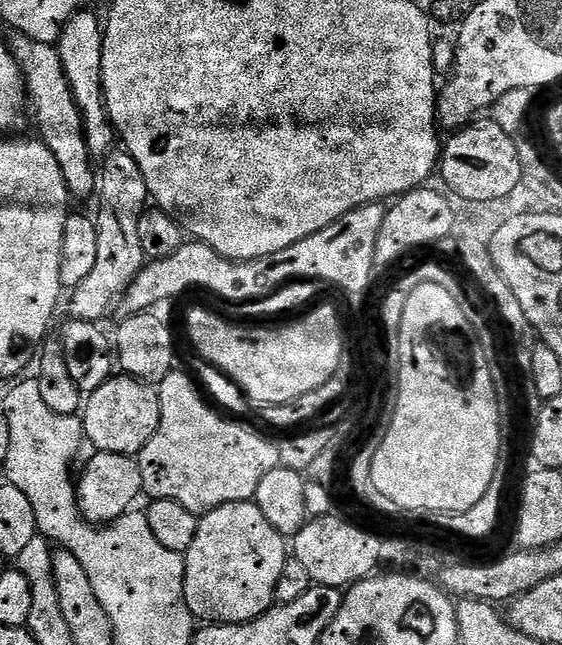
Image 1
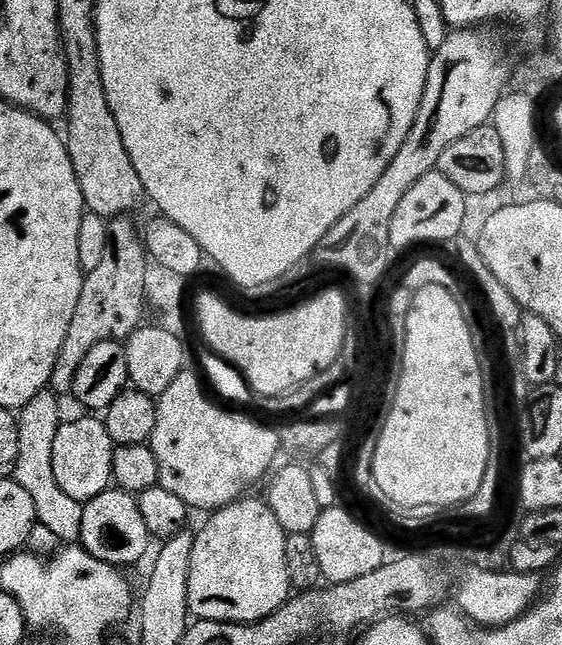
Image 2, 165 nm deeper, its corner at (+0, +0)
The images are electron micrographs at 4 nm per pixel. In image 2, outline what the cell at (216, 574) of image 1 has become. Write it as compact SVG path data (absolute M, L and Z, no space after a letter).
M241 498L225 508L218 508L207 517L200 532L195 533L194 550L190 554L188 579L188 611L196 620L213 620L227 624L253 624L281 608L293 591L286 570L286 534L278 526L278 518L263 499Z

